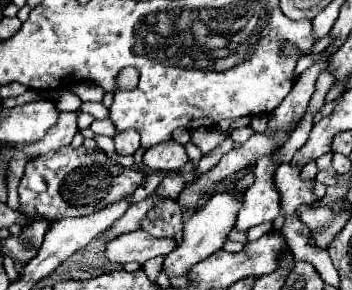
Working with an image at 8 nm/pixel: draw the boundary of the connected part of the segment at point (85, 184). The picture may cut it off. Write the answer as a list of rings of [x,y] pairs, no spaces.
[[[60,147],[58,151],[40,155],[26,165],[24,177],[18,187],[20,209],[28,217],[44,217],[50,221],[58,221],[64,217],[82,217],[108,207],[124,195],[134,193],[142,183],[142,173],[118,165],[100,149],[88,151],[84,147]]]

